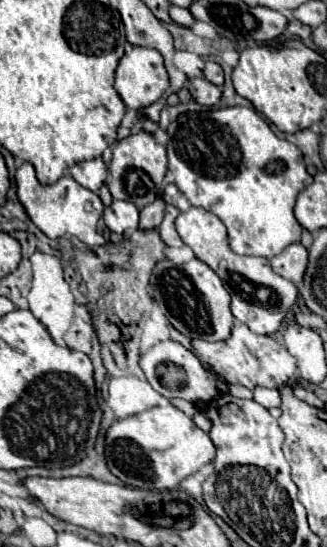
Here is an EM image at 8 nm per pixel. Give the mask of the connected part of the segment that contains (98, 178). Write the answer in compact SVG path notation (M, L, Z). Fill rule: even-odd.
M101 157L91 159L91 161L83 161L77 163L69 169L69 175L83 187L91 189L91 191L99 191L99 187L105 183L107 179L107 167L103 163Z

